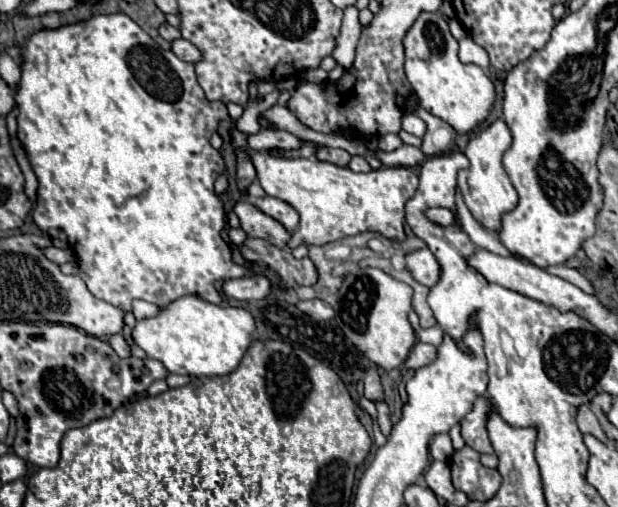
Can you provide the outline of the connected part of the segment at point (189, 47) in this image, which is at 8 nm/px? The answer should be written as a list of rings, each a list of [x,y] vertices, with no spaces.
[[[177,38],[175,42],[171,42],[171,50],[173,50],[175,56],[179,56],[185,62],[193,62],[195,64],[201,58],[201,52],[185,38]]]

